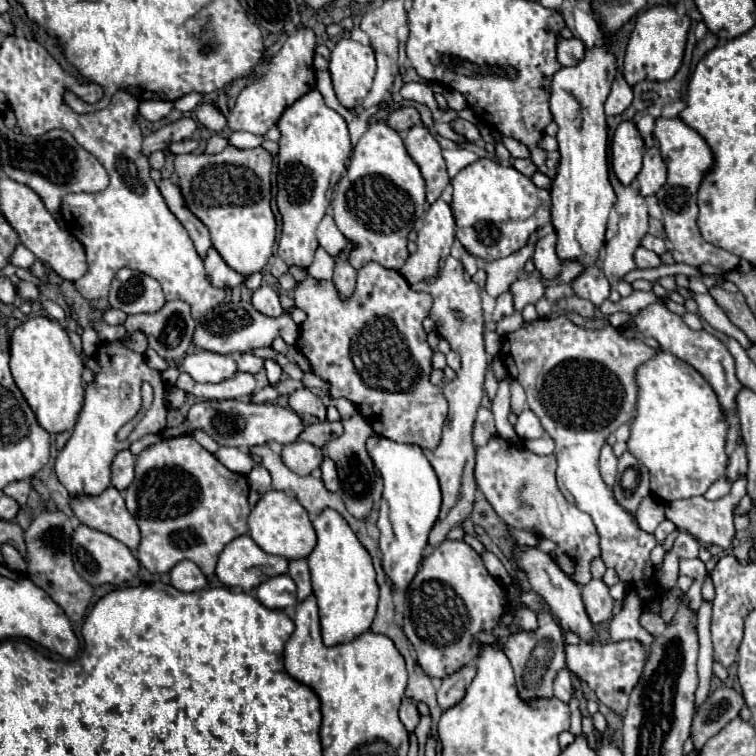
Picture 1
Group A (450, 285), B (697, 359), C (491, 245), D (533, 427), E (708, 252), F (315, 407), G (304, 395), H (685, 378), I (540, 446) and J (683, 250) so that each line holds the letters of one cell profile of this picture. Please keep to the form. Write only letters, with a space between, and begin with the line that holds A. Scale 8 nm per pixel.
A
B
C
D
E J
F G
H
I

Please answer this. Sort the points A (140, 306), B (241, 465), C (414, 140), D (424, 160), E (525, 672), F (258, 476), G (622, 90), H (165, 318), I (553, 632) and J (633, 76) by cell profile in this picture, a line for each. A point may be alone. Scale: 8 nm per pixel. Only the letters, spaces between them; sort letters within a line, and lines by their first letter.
A
B
C D
E I
F
G
H
J

